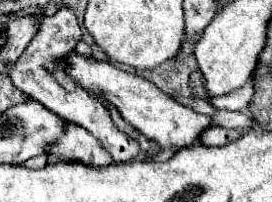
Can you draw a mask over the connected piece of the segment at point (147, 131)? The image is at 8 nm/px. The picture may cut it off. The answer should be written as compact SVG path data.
M70 53L66 59L66 73L78 81L82 87L86 87L86 91L90 91L90 95L104 95L104 99L108 99L110 103L114 103L114 107L118 107L120 115L132 125L136 127L144 137L148 137L150 141L158 143L160 149L180 149L180 147L188 147L188 145L196 145L200 135L212 127L211 118L190 111L188 107L176 103L172 97L168 97L164 91L160 91L156 85L152 85L150 81L146 81L140 75L132 75L126 73L122 69L112 67L110 63L104 61L96 61L96 59L86 59L82 55Z

